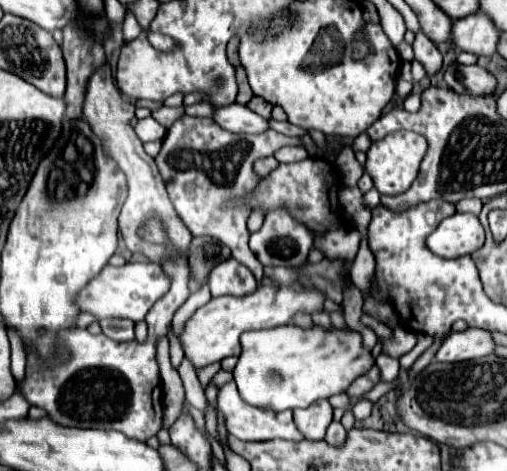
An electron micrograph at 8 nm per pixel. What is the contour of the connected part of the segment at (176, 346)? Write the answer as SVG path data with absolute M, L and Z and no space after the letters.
M172 323L168 325L168 339L170 339L170 359L172 359L172 365L178 367L178 365L182 363L182 357L180 357L182 347L180 347L180 343L176 341L176 335L174 335L174 331L172 331Z

